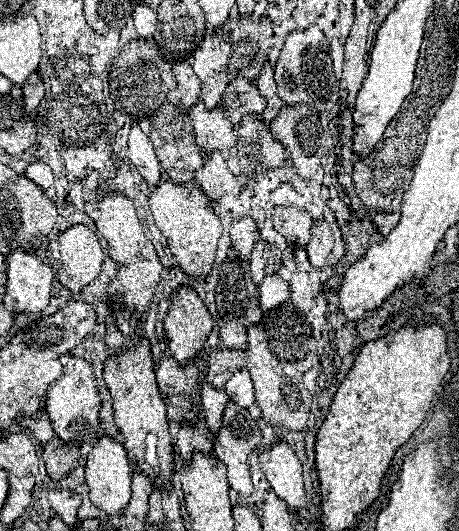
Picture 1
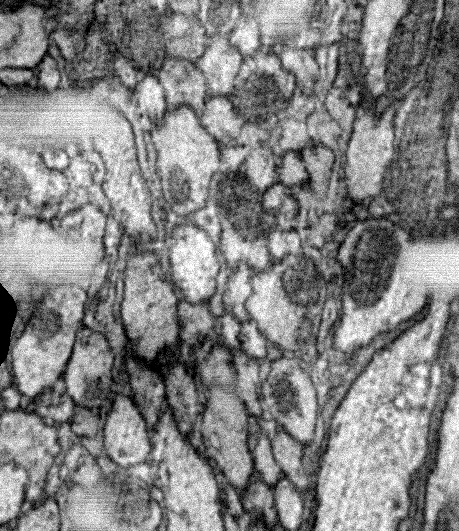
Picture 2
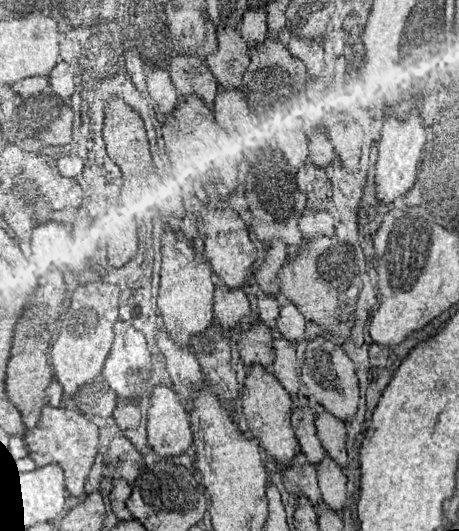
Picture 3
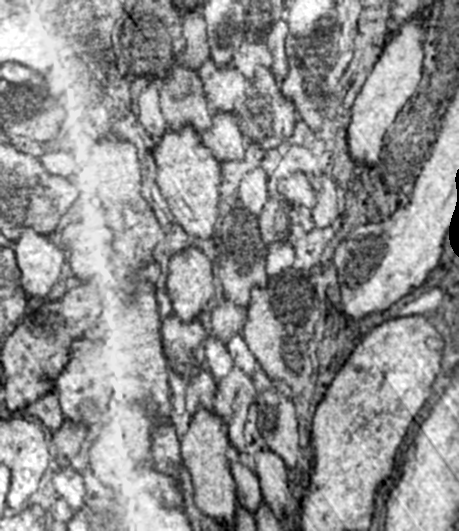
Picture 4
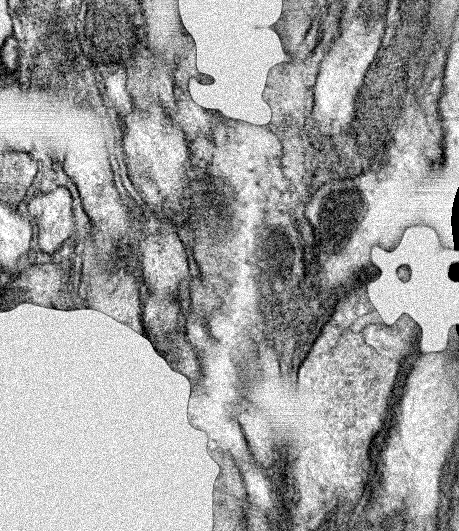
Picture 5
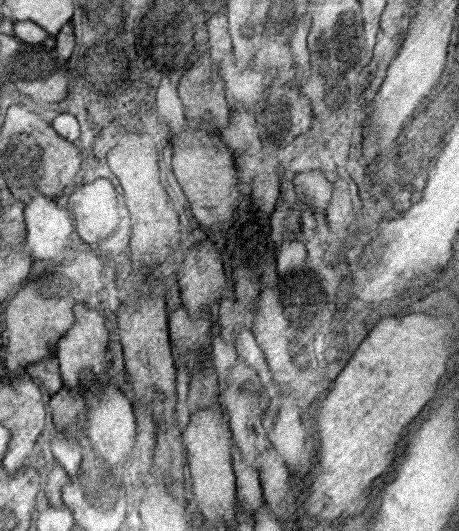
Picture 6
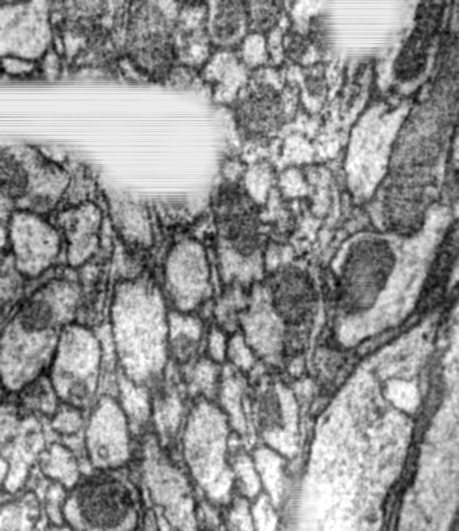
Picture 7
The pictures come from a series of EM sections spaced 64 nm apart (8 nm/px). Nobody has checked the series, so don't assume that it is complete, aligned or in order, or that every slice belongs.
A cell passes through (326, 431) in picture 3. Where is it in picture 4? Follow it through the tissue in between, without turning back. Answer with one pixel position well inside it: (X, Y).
(272, 472)

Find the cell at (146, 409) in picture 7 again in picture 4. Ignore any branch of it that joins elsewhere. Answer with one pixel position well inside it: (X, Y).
(139, 427)

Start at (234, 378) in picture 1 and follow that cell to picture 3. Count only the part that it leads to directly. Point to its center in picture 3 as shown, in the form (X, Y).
(291, 323)

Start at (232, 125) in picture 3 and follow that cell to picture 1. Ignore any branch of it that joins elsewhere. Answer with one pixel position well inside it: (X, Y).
(215, 180)

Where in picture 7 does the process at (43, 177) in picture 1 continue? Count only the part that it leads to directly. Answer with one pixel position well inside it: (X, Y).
(52, 151)

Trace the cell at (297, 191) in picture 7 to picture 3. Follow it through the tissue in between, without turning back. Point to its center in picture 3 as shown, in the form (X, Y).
(321, 152)

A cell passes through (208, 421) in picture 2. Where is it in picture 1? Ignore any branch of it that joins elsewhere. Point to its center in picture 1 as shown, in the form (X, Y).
(205, 482)

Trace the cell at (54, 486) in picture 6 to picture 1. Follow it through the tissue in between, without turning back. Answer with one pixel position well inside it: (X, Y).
(58, 529)

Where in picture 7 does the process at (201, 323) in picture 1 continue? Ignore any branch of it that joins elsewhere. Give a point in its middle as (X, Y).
(187, 271)

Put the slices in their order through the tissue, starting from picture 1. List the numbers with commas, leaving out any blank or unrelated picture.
1, 6, 4, 5, 7, 2, 3

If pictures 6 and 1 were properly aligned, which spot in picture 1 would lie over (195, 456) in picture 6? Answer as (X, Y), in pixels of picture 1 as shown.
(190, 494)

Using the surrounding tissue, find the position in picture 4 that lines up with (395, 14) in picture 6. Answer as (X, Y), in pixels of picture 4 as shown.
(372, 17)

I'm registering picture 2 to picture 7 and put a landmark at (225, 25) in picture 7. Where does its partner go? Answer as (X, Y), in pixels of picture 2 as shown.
(218, 22)

